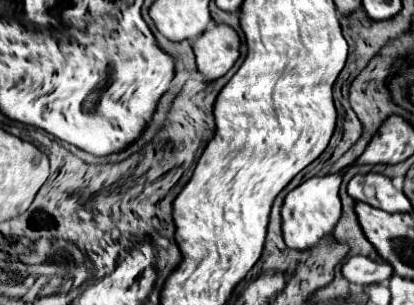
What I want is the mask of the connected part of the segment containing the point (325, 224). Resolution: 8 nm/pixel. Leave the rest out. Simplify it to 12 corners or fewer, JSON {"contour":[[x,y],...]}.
{"contour":[[347,169],[315,175],[283,203],[283,237],[309,249],[341,217]]}

